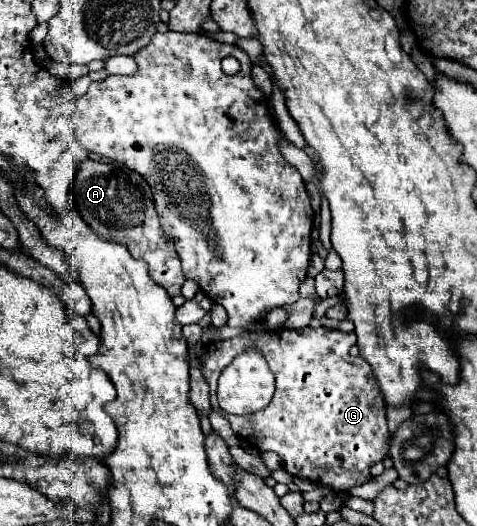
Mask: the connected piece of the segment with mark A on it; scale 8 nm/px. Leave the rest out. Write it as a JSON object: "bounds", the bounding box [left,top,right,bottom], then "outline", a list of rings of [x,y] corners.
{"bounds":[72,159,184,297],"outline":[[[90,159],[84,161],[72,183],[72,203],[96,233],[106,235],[116,243],[124,243],[132,257],[144,259],[148,263],[152,281],[164,287],[170,297],[180,295],[184,275],[174,251],[174,243],[170,243],[170,237],[160,229],[152,195],[132,181],[124,169],[118,169],[110,163],[98,163]]]}

